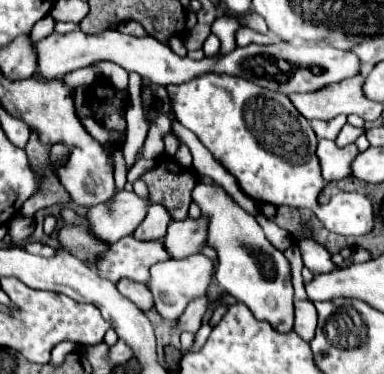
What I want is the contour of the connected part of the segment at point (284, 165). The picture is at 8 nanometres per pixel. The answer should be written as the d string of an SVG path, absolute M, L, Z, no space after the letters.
M205 74L179 86L167 86L167 92L175 100L177 120L189 128L213 158L237 178L239 188L249 198L273 206L317 208L317 196L325 186L319 158L315 154L317 136L313 134L309 120L295 110L285 94L265 90L247 78L233 78L229 74Z

